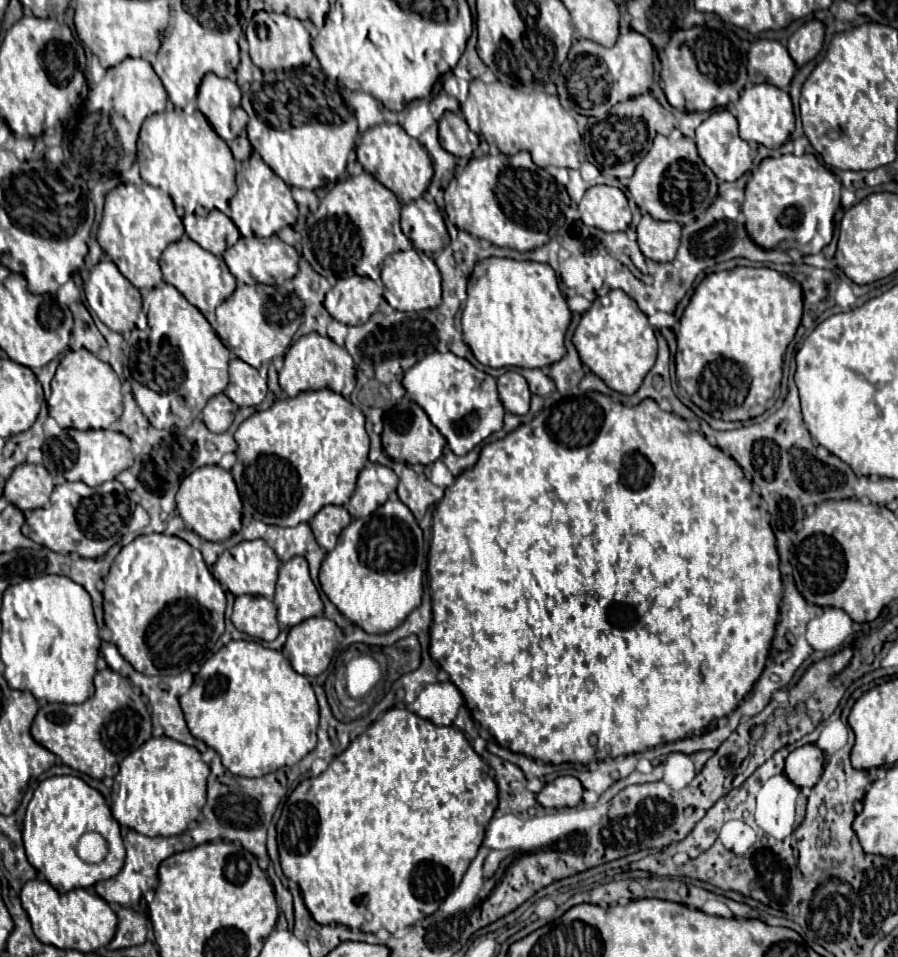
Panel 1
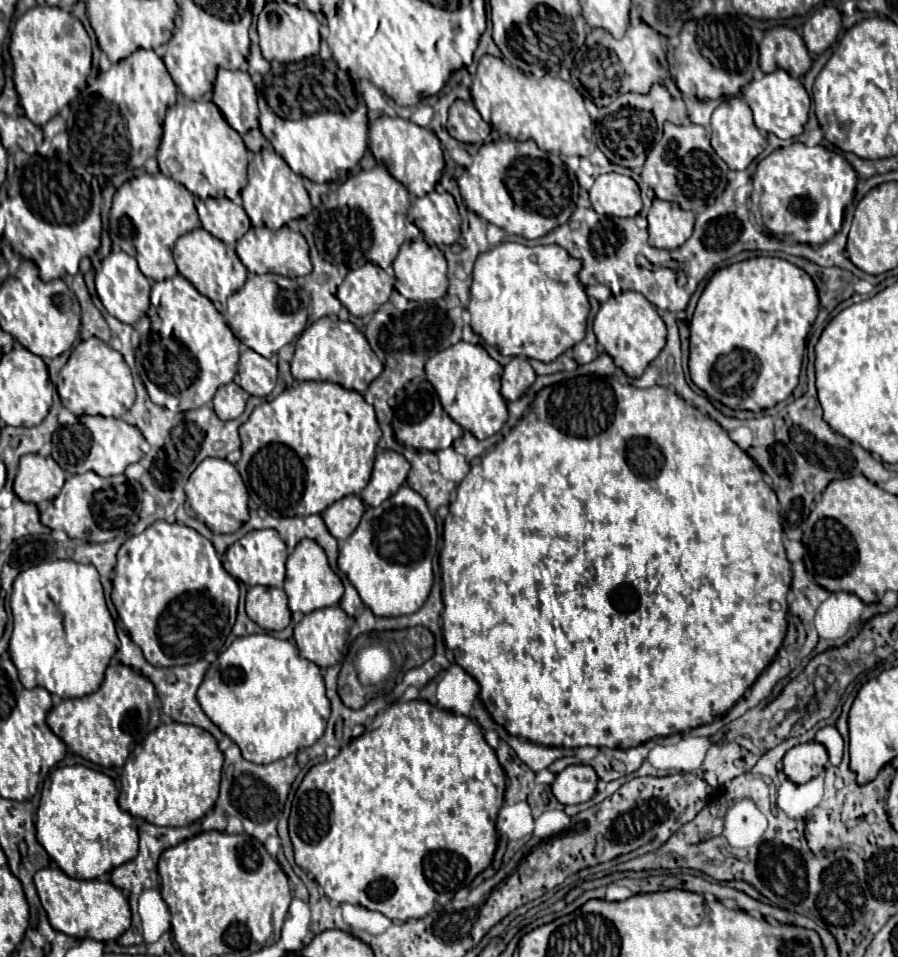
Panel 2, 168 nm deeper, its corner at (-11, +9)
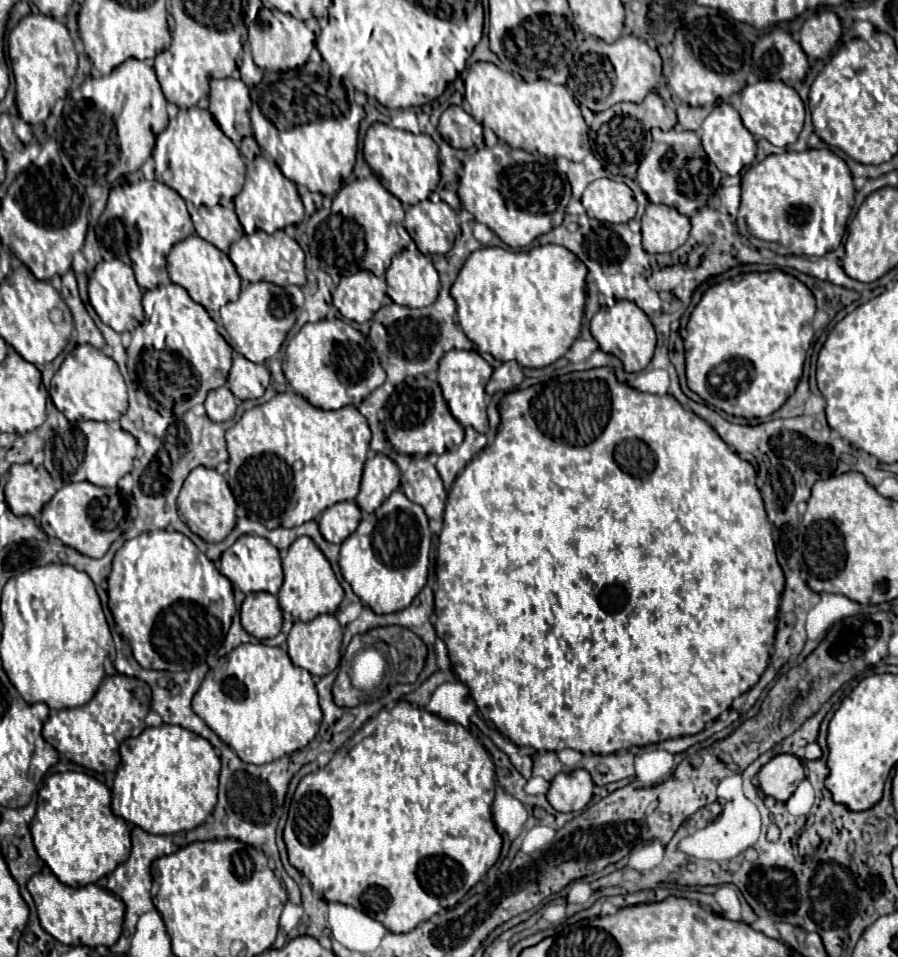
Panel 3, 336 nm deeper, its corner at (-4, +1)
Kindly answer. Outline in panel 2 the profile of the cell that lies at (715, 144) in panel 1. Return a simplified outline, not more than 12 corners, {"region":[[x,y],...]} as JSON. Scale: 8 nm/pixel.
{"region":[[738,97],[712,113],[710,143],[730,169],[746,169],[766,138]]}

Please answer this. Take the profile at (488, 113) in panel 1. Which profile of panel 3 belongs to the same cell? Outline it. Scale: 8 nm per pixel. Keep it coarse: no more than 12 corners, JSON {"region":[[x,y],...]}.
{"region":[[479,61],[462,107],[509,147],[583,161],[573,93]]}

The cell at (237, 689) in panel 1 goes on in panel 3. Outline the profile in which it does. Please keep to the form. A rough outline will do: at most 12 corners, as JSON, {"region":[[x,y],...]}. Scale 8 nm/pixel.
{"region":[[281,647],[221,657],[193,711],[245,763],[303,749],[323,713]]}

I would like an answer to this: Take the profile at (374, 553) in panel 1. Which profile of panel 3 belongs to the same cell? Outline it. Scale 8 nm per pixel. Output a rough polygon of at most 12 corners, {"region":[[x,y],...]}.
{"region":[[397,489],[341,543],[341,575],[375,613],[427,583],[433,533]]}

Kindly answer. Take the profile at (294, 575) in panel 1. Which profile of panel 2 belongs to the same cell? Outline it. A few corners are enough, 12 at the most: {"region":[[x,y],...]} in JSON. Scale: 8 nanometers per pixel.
{"region":[[300,541],[286,561],[290,611],[312,613],[344,595],[324,549]]}

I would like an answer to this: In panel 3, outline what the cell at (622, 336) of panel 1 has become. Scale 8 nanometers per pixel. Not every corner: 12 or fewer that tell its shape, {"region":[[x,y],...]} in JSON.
{"region":[[633,301],[601,307],[591,335],[627,373],[649,365],[657,343]]}

